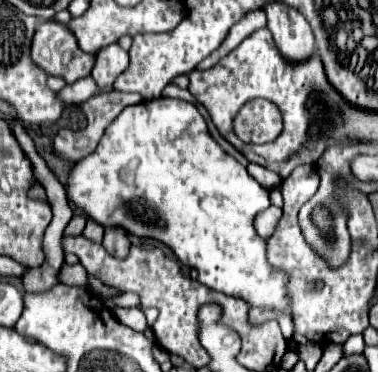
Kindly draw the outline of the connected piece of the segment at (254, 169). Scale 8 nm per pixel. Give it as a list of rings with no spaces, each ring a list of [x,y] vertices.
[[[248,164],[248,172],[250,172],[264,188],[268,188],[268,190],[274,190],[274,188],[278,188],[278,186],[282,184],[282,178],[280,178],[278,174],[262,168],[260,164]]]

